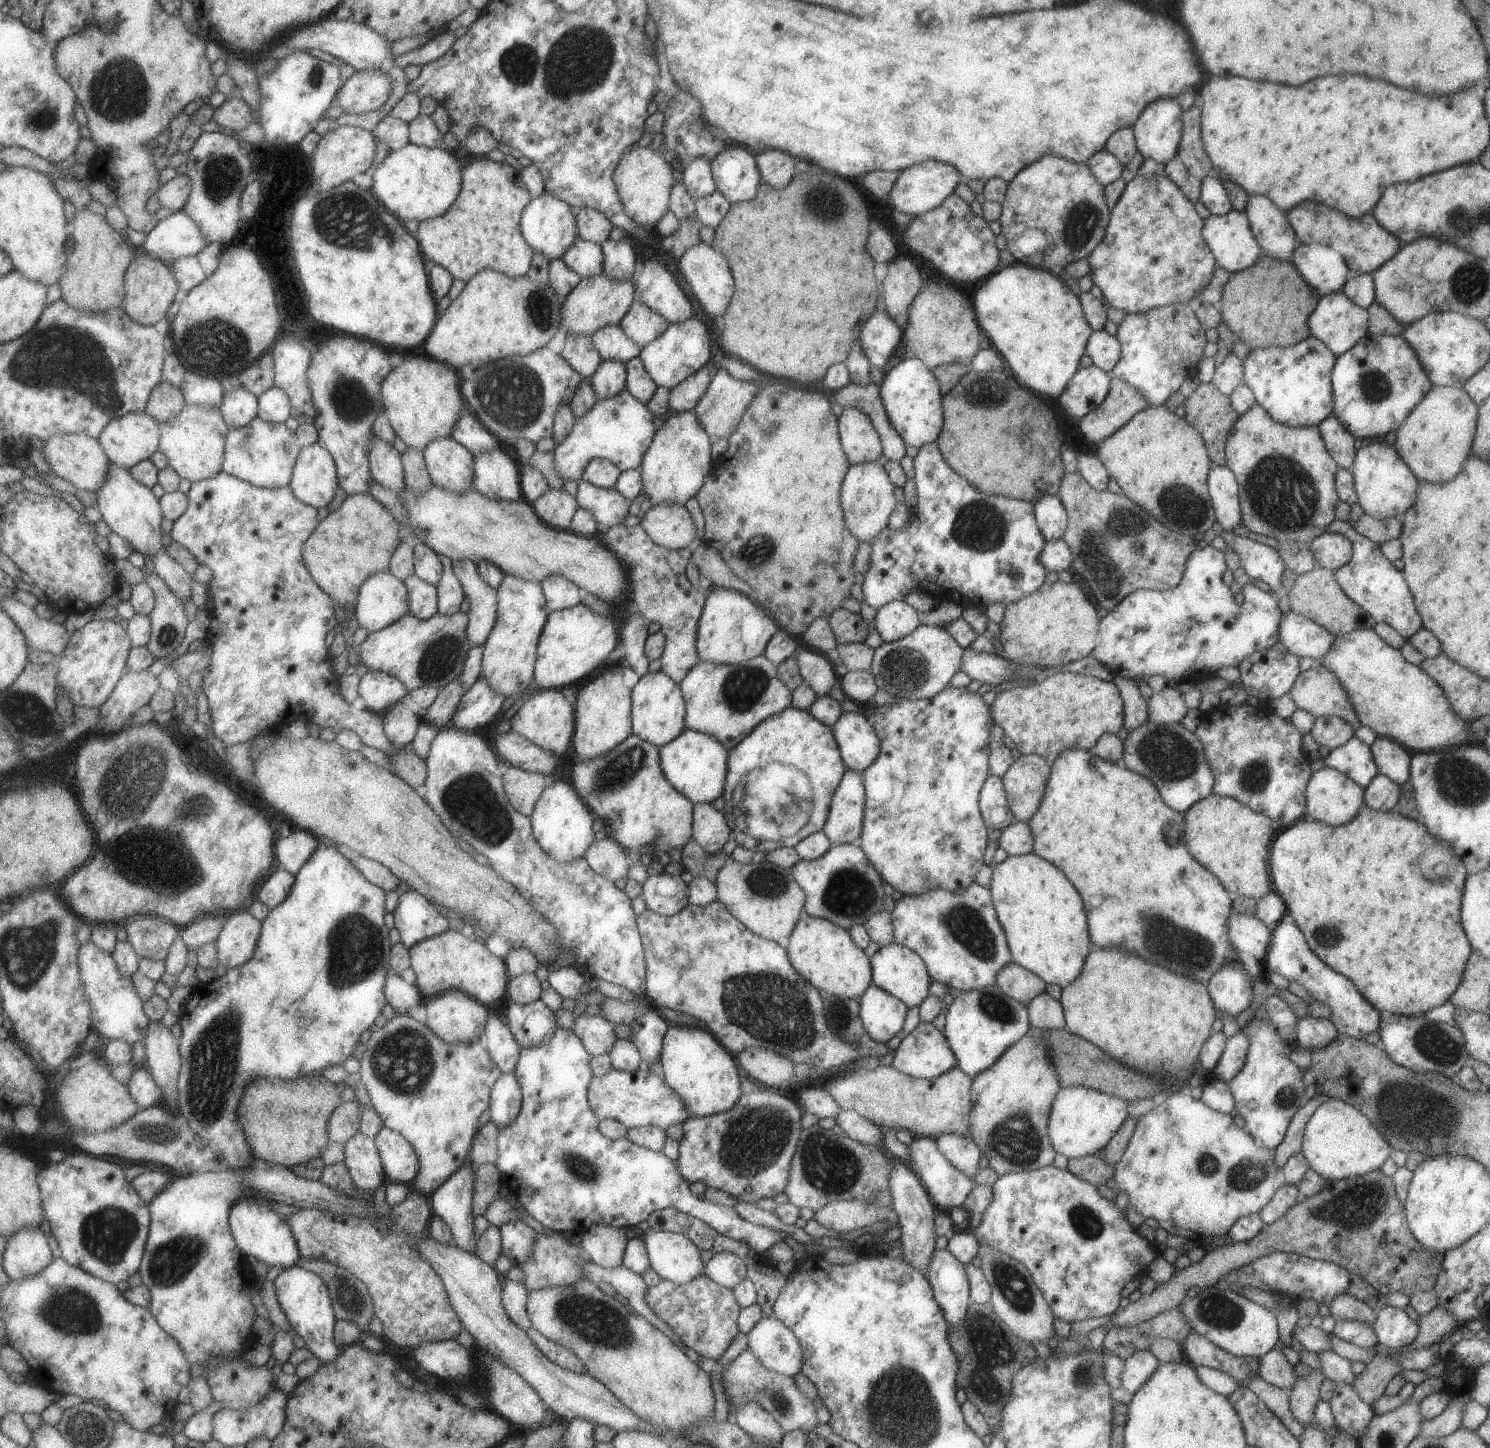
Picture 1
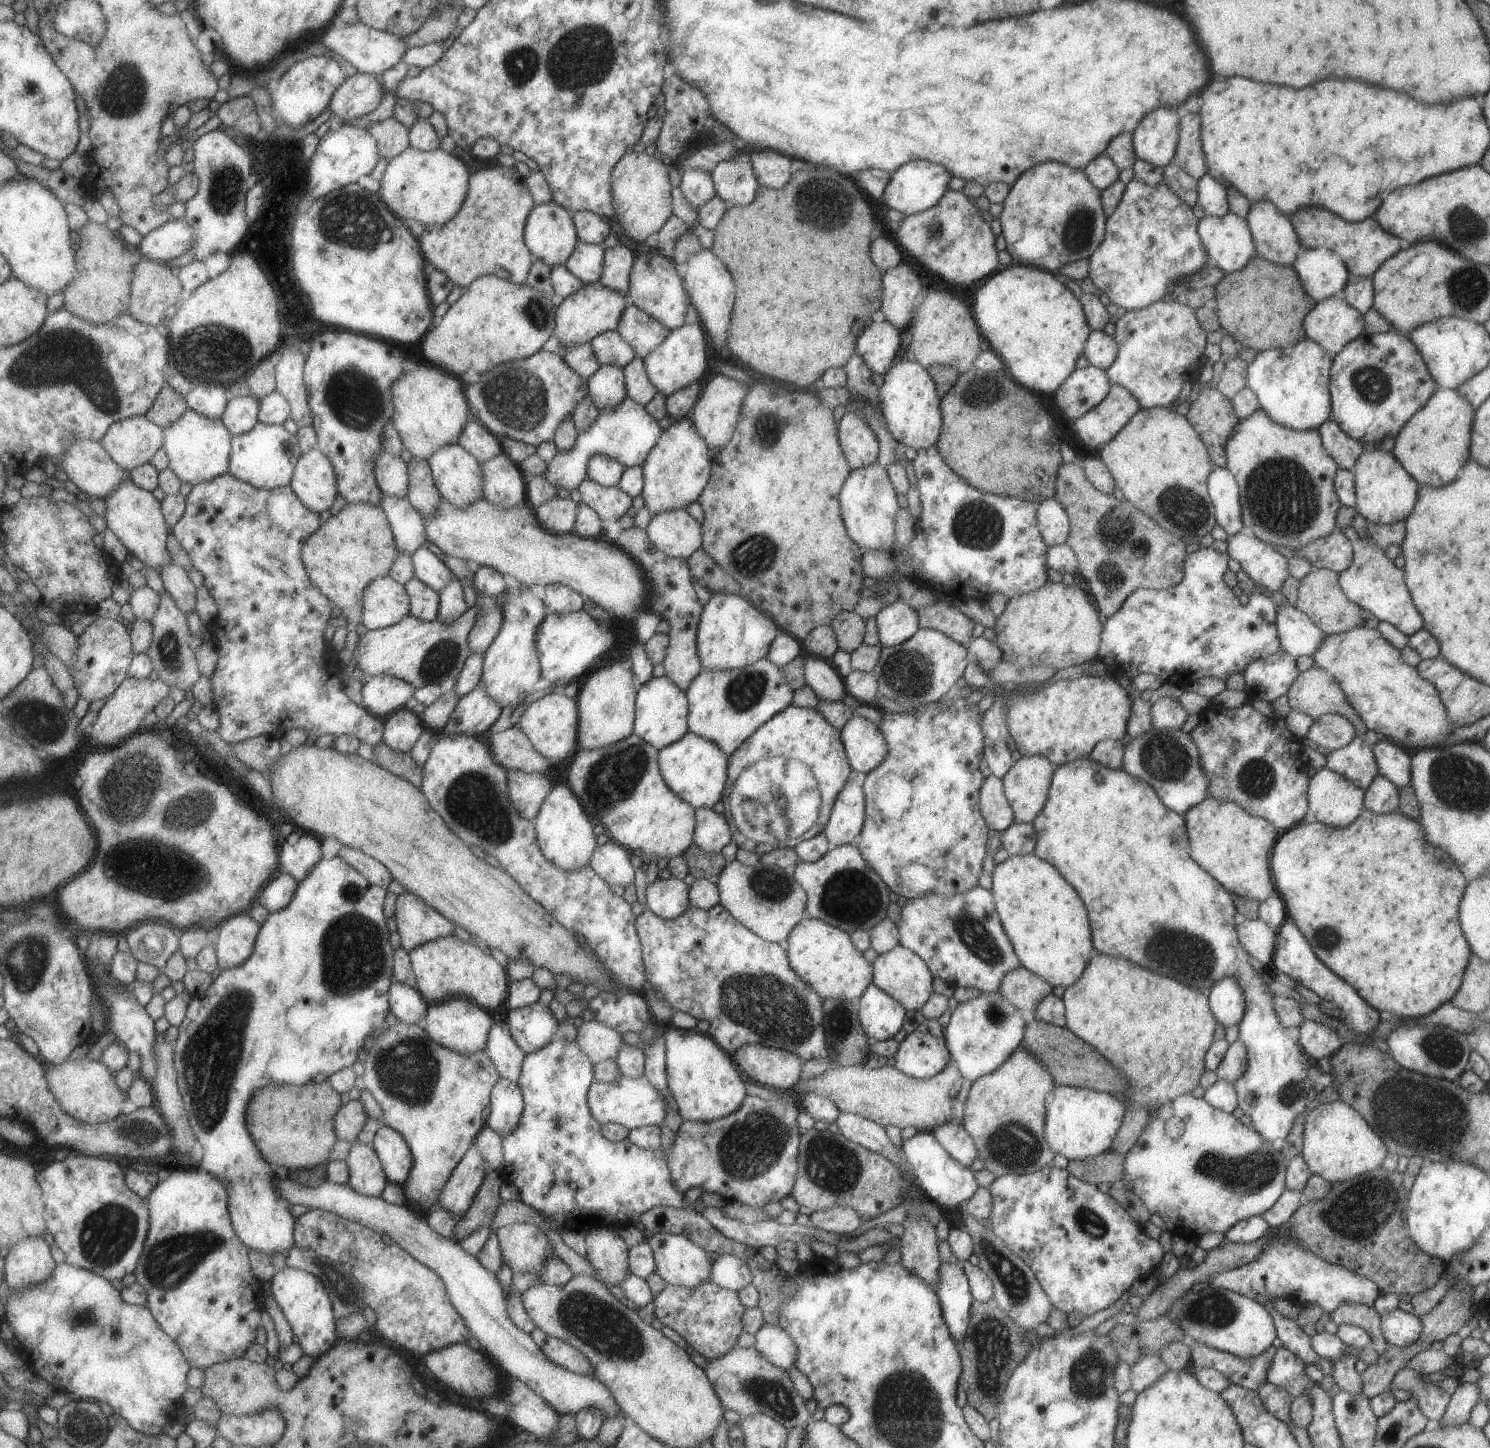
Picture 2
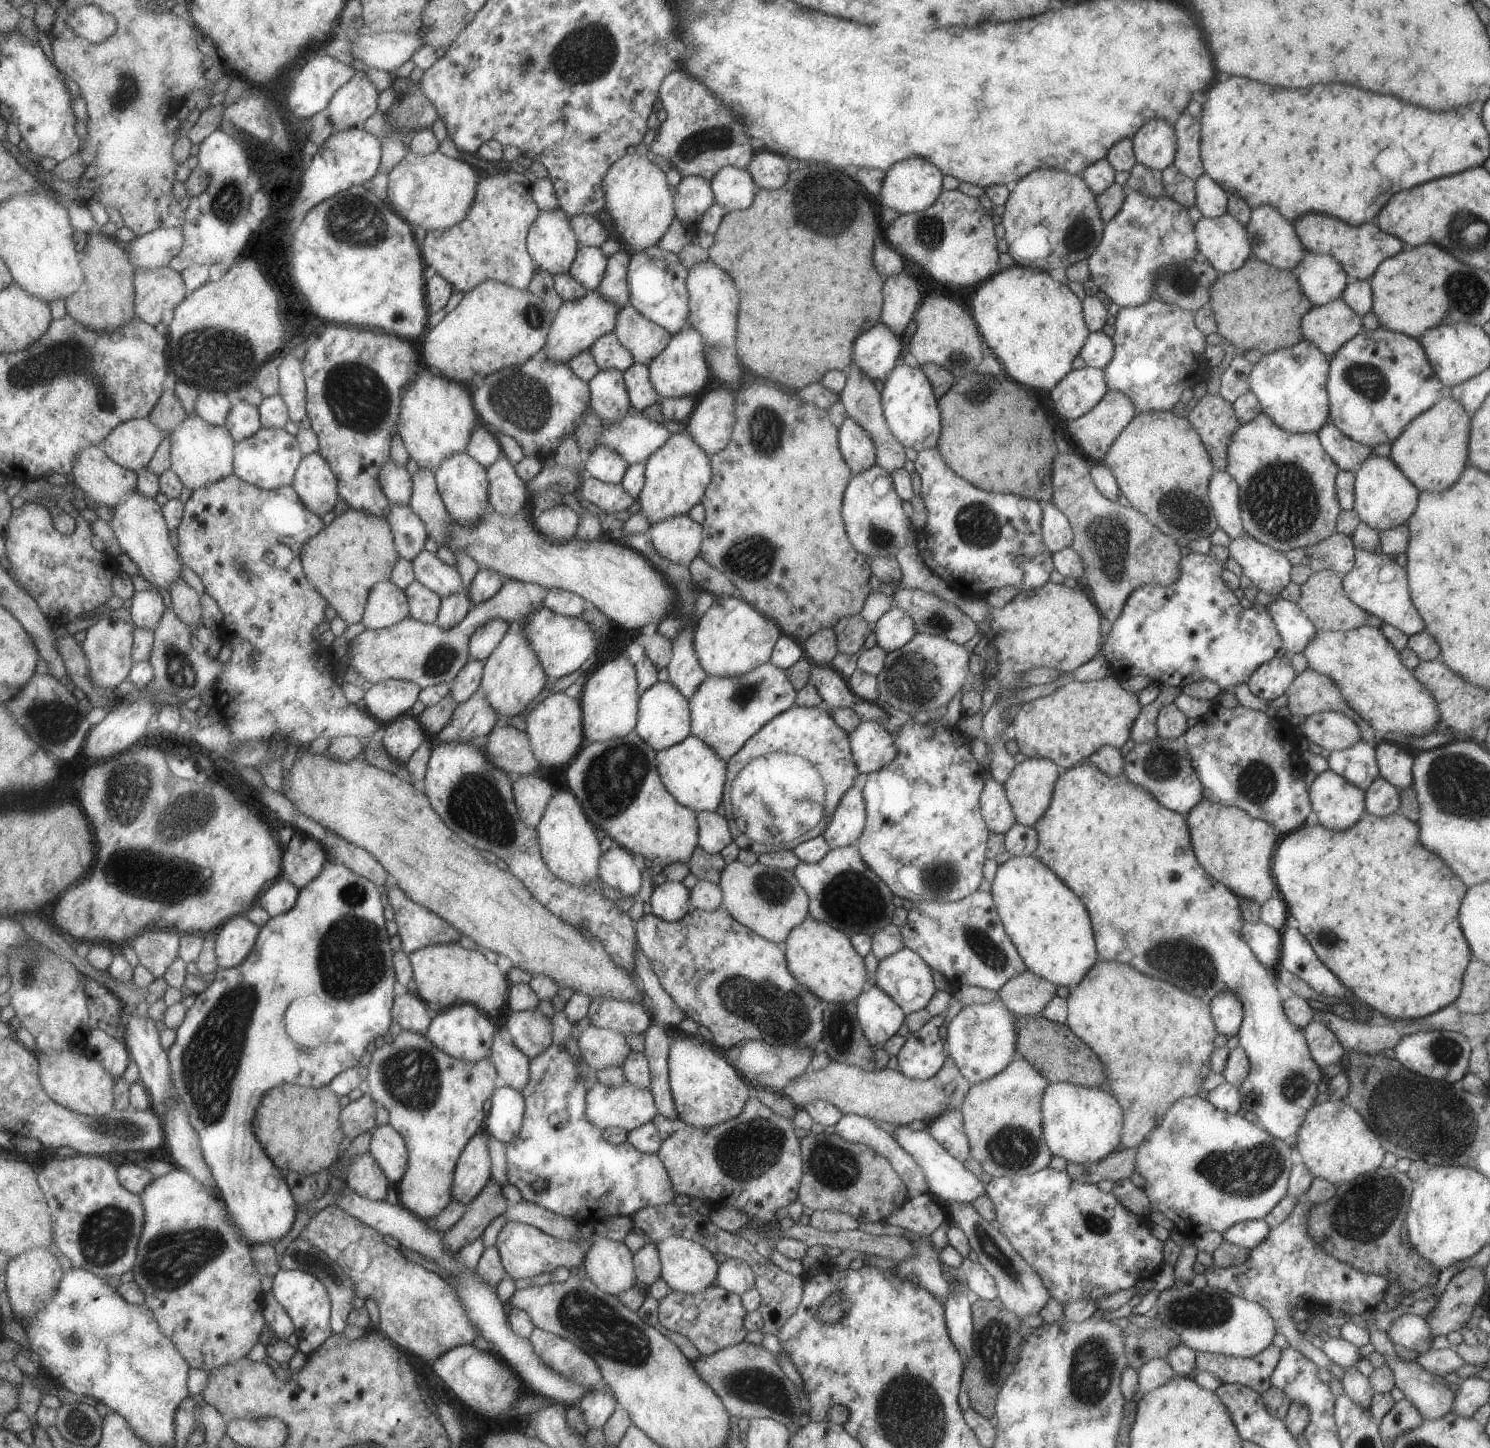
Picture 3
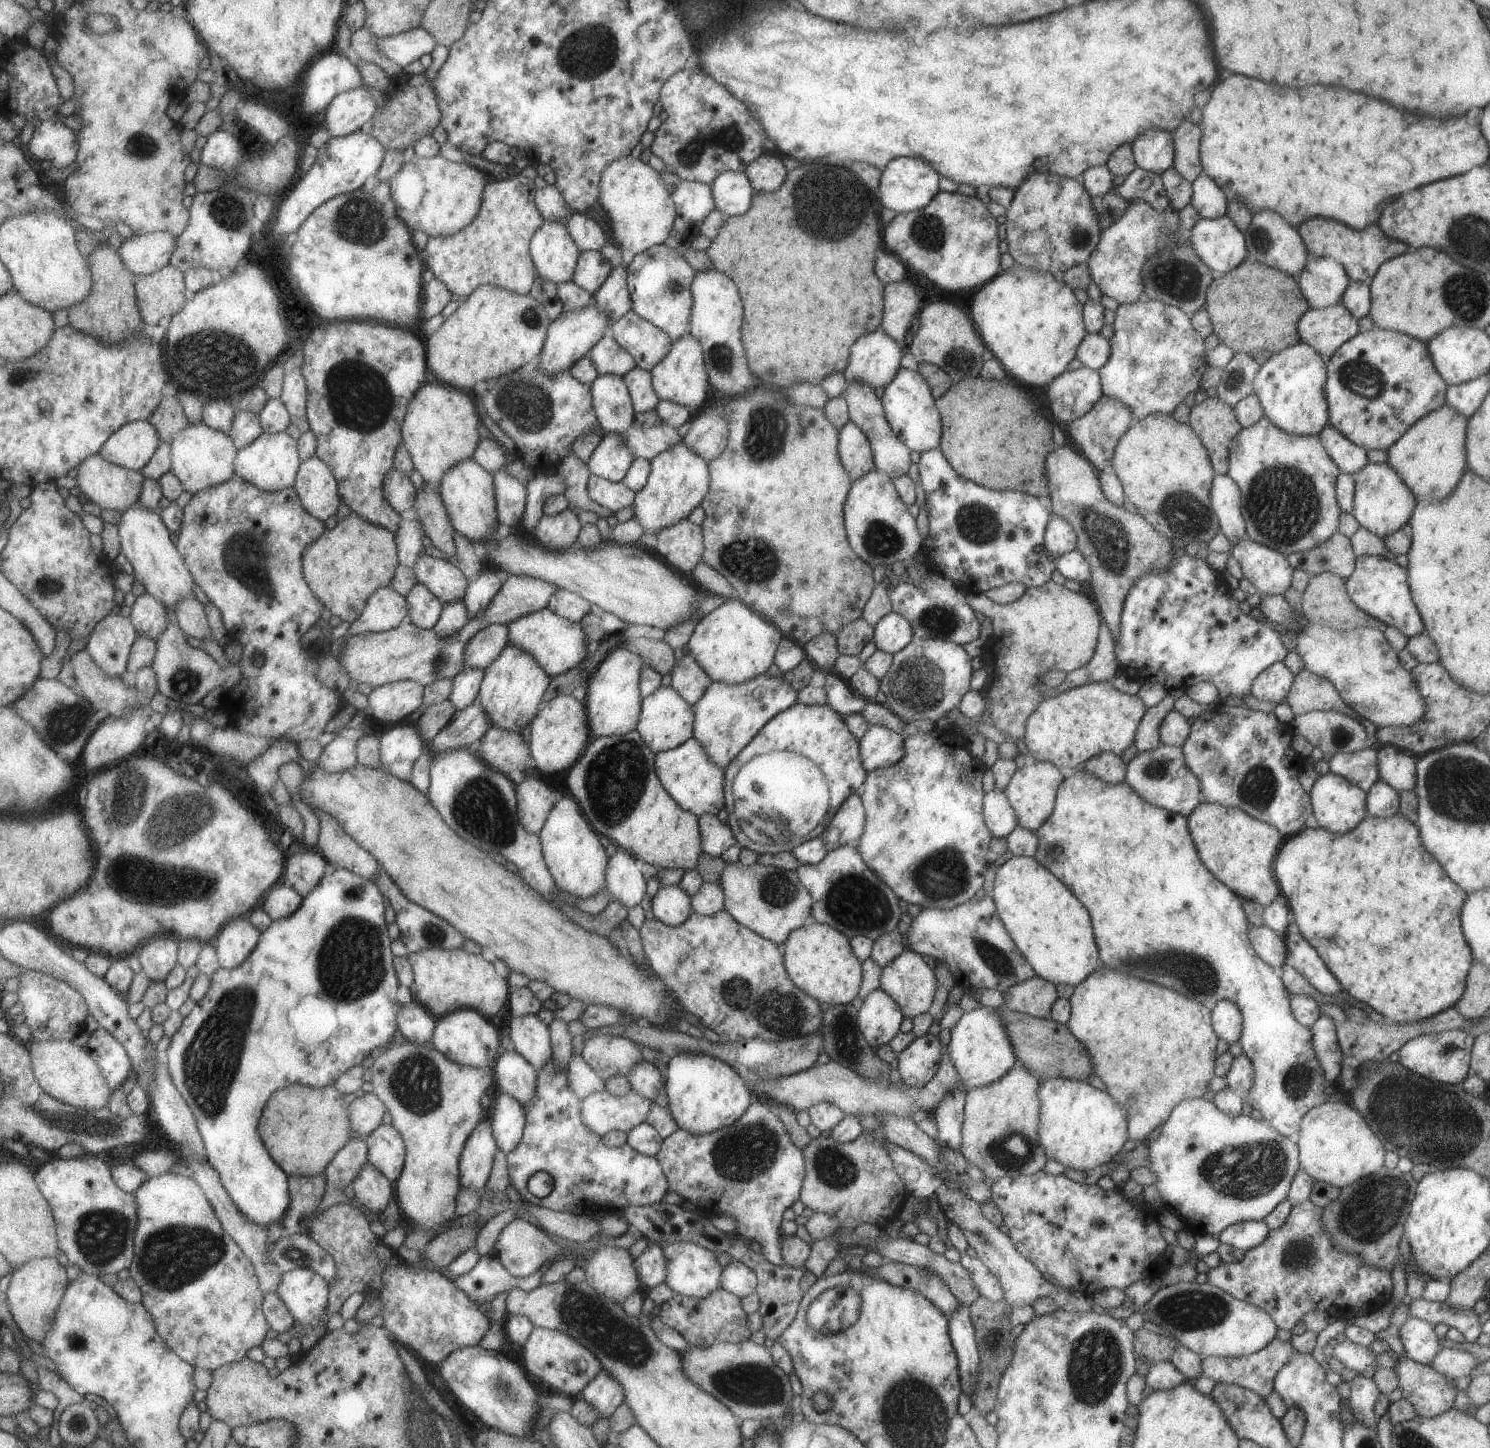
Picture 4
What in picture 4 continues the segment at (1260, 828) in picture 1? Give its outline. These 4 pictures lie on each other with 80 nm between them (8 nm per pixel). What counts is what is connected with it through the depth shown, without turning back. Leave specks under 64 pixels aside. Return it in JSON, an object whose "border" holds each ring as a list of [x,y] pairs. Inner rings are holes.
{"border":[[[1201,802],[1187,816],[1188,829],[1205,868],[1245,901],[1266,907],[1279,894],[1273,861],[1285,838],[1267,823],[1251,818],[1235,807]]]}

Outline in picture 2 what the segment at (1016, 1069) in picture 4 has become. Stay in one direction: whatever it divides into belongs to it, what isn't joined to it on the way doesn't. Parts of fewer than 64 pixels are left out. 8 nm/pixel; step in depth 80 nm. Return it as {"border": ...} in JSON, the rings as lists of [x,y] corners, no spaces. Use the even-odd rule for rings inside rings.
{"border":[[[1017,1046],[999,1068],[971,1084],[962,1126],[973,1140],[984,1170],[1001,1177],[1033,1173],[1051,1166],[1055,1154],[1047,1145],[1044,1128],[1045,1102],[1053,1088],[1051,1074],[1021,1046]]]}

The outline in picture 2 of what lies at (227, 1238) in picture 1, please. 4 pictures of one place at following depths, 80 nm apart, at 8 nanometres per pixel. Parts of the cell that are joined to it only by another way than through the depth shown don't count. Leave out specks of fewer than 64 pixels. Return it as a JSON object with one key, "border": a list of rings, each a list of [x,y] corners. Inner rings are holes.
{"border":[[[177,1168],[170,1175],[163,1175],[148,1202],[149,1236],[134,1274],[138,1284],[147,1290],[148,1306],[157,1322],[181,1346],[193,1367],[207,1370],[218,1363],[245,1357],[263,1322],[264,1282],[253,1274],[251,1250],[233,1226],[227,1184],[201,1168]],[[289,1175],[283,1180],[275,1176],[274,1181],[277,1192],[287,1198],[289,1204],[305,1206],[309,1212],[321,1210],[335,1213],[359,1222],[381,1235],[388,1235],[411,1256],[435,1270],[445,1282],[453,1306],[464,1317],[472,1336],[480,1343],[487,1356],[495,1360],[509,1377],[523,1381],[527,1388],[531,1388],[557,1414],[575,1415],[583,1408],[595,1408],[603,1416],[603,1420],[615,1416],[625,1418],[609,1390],[592,1375],[579,1375],[549,1362],[530,1334],[525,1334],[509,1319],[505,1290],[499,1282],[498,1274],[485,1268],[477,1255],[473,1257],[463,1250],[459,1242],[435,1232],[426,1216],[415,1216],[412,1206],[395,1205],[382,1197],[360,1194],[349,1187],[349,1184],[339,1185],[326,1181],[319,1186],[305,1186],[301,1182],[295,1182]]]}

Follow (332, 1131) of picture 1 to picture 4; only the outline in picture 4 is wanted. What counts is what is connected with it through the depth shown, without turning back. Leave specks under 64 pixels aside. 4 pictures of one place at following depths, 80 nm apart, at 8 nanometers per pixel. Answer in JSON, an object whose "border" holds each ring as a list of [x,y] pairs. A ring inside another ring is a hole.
{"border":[[[375,1092],[355,1098],[350,1104],[352,1129],[363,1137],[368,1137],[383,1125],[387,1111],[389,1112],[387,1105]]]}

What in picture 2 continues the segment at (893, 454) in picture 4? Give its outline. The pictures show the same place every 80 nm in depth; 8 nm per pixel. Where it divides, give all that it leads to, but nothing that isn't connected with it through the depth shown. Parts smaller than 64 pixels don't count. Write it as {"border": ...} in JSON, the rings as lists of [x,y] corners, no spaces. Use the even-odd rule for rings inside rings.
{"border":[[[853,352],[844,367],[849,390],[849,404],[844,406],[844,410],[857,412],[869,424],[873,434],[877,436],[879,442],[879,454],[876,463],[881,467],[896,462],[895,440],[887,431],[883,416],[880,415],[880,404],[878,400],[878,388],[871,381],[871,370],[863,364],[863,358],[857,352]]]}

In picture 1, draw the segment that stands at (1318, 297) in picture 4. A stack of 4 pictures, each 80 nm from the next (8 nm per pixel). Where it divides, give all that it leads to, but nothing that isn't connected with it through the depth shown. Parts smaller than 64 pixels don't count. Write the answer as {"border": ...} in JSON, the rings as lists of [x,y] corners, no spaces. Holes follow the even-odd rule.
{"border":[[[1298,244],[1290,262],[1317,296],[1342,291],[1348,269],[1342,257],[1327,246]]]}

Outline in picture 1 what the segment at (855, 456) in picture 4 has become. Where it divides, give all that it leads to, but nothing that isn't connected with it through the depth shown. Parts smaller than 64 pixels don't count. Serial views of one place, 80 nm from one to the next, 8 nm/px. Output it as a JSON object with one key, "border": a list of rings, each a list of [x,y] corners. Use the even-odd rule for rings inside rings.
{"border":[[[842,408],[837,423],[838,440],[849,465],[877,461],[882,456],[881,440],[865,414]]]}

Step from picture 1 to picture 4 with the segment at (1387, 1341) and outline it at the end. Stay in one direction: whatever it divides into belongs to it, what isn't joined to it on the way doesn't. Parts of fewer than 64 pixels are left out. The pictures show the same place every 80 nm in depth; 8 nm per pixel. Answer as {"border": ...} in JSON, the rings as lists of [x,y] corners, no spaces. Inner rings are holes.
{"border":[[[1409,1318],[1399,1330],[1404,1356],[1415,1362],[1429,1365],[1430,1360],[1442,1349],[1433,1326],[1421,1319]]]}

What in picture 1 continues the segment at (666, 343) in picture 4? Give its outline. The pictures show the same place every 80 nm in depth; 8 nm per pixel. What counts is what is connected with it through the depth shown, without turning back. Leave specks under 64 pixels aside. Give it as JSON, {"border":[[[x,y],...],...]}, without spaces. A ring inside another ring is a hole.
{"border":[[[635,298],[618,325],[621,331],[641,350],[663,335],[668,323]]]}

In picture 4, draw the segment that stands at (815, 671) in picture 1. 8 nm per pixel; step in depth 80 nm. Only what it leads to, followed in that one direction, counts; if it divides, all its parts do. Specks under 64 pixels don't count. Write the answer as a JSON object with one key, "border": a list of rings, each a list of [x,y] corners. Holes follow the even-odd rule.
{"border":[[[824,672],[823,686],[826,694],[826,704],[842,717],[861,712],[867,700],[855,694],[847,683],[847,680],[840,676]]]}

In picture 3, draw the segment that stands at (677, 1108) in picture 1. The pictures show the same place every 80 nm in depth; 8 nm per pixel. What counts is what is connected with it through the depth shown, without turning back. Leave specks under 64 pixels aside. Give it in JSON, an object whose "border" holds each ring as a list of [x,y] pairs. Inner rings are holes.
{"border":[[[595,1082],[587,1091],[585,1105],[585,1118],[601,1131],[618,1127],[629,1133],[647,1122],[652,1122],[653,1116],[657,1116],[651,1092],[647,1088],[632,1086],[629,1082],[615,1087],[602,1086]]]}

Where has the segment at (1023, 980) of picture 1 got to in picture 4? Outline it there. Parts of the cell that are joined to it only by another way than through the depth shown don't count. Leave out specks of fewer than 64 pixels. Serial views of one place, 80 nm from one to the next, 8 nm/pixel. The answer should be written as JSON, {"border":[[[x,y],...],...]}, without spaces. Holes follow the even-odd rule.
{"border":[[[1037,976],[1010,986],[1002,993],[1002,997],[1007,1008],[1037,1019],[1047,1018],[1052,1004],[1058,999],[1055,985]]]}

